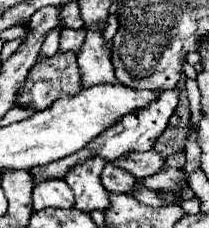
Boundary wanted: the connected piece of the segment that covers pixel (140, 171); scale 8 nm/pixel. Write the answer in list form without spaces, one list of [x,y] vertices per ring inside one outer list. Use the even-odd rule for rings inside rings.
[[[147,151],[147,153],[125,153],[125,155],[117,157],[113,161],[113,165],[129,171],[135,177],[147,177],[147,175],[155,175],[157,171],[161,171],[163,159],[155,151]]]

